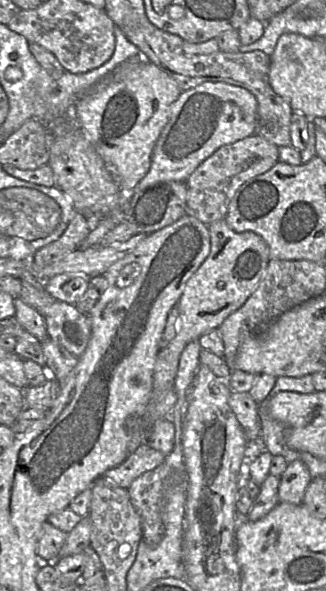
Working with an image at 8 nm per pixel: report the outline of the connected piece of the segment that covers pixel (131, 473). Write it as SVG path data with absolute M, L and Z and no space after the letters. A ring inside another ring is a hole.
M141 444L122 464L106 471L103 477L118 487L128 489L136 478L155 469L164 461L165 456L160 451Z

